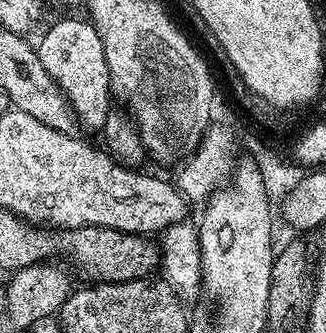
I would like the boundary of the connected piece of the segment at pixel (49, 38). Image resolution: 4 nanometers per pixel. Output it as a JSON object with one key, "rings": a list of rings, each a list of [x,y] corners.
{"rings":[[[63,18],[55,22],[37,42],[39,59],[45,64],[45,72],[61,88],[69,100],[76,119],[95,132],[102,131],[109,112],[113,109],[110,70],[105,60],[102,40],[90,21],[79,18]]]}

